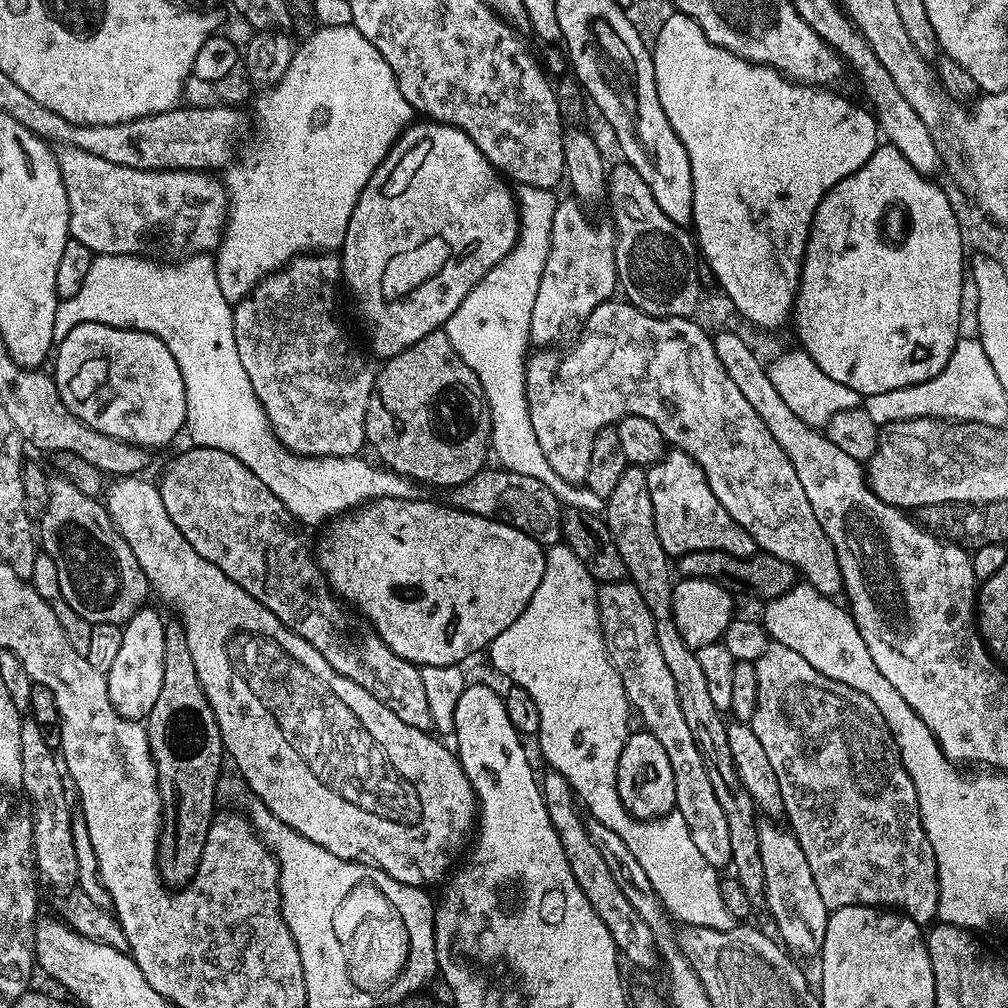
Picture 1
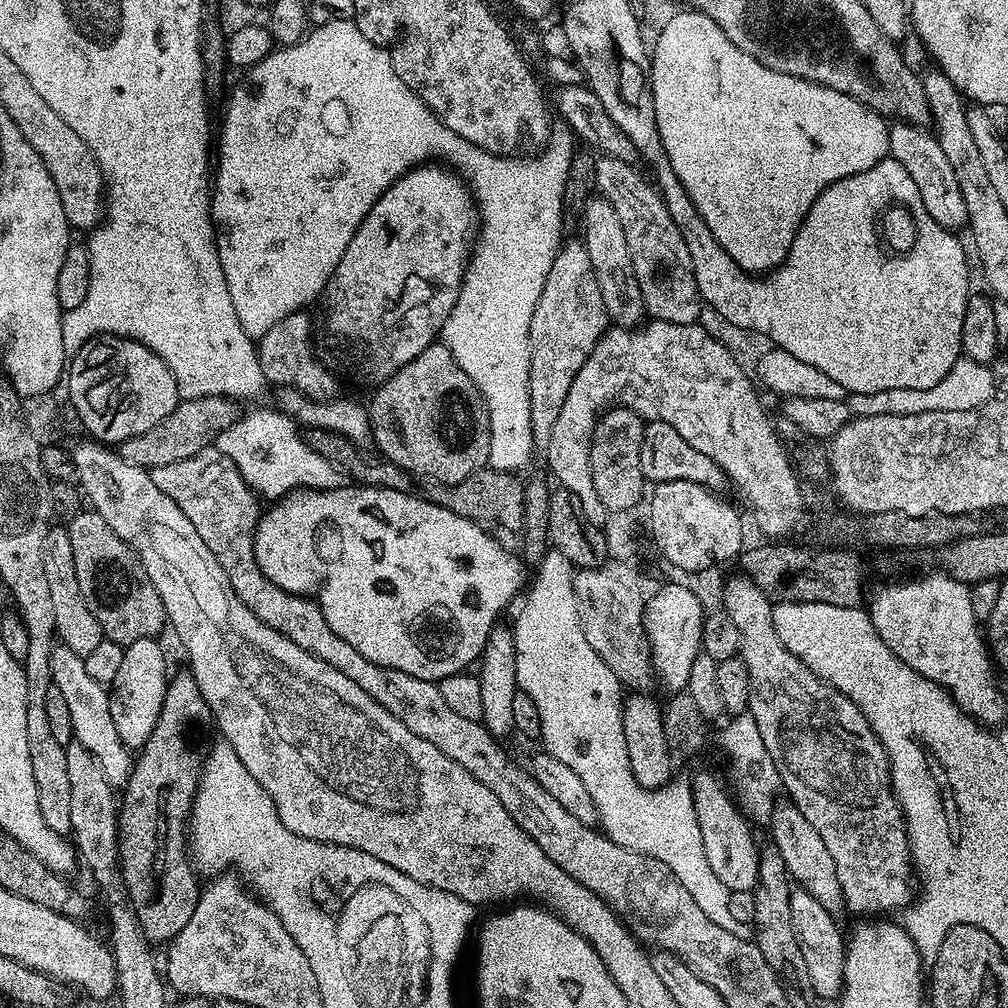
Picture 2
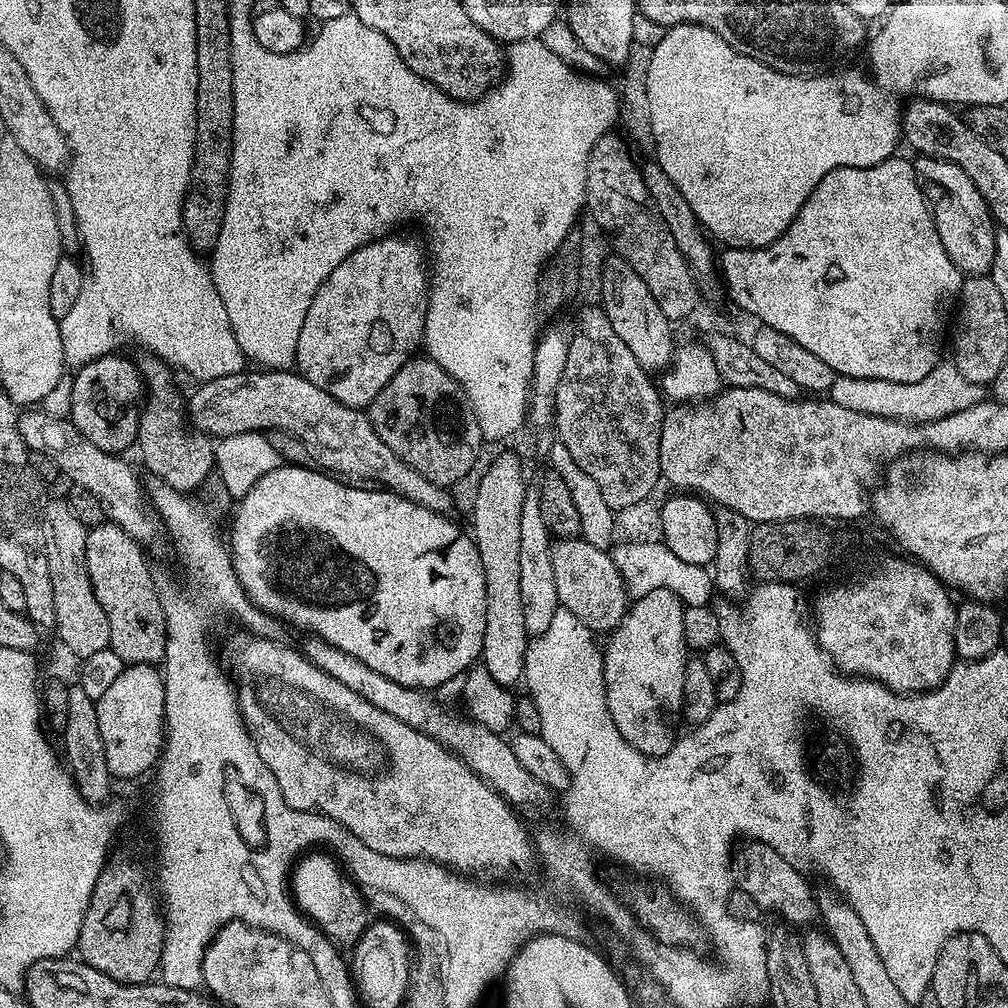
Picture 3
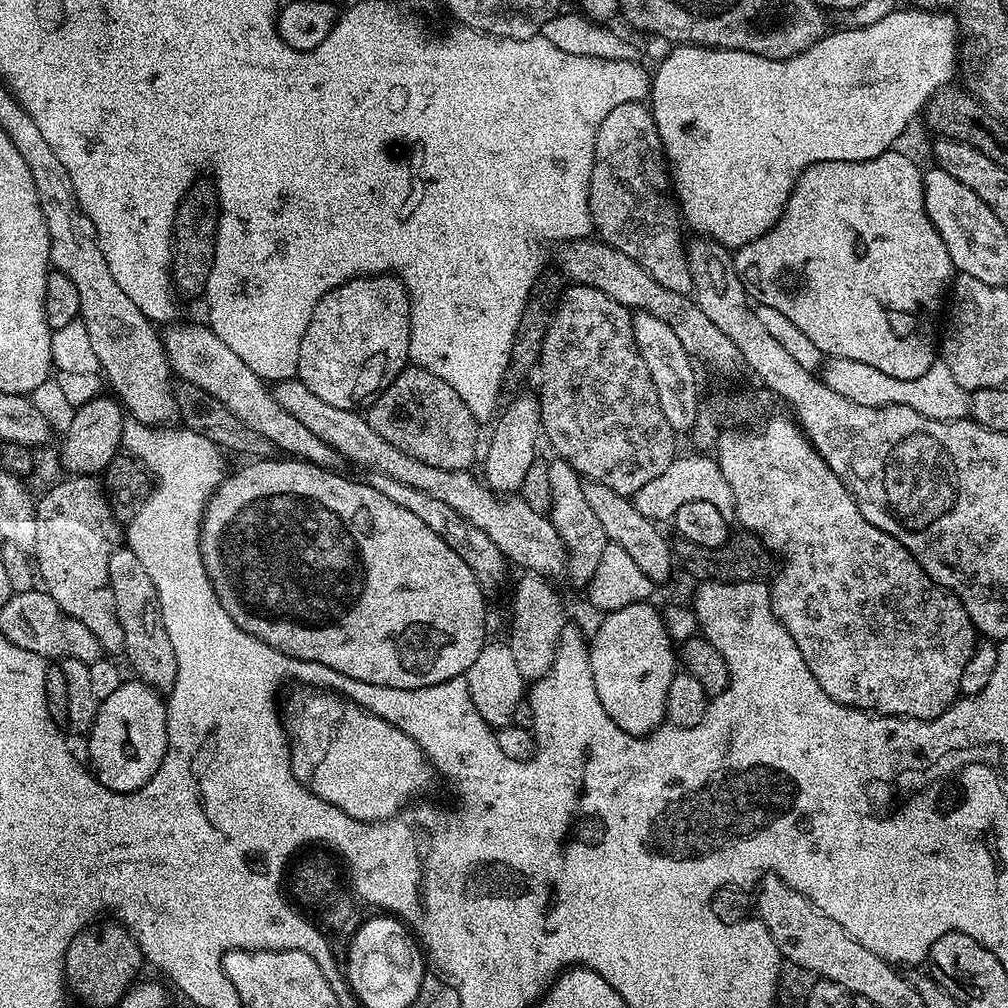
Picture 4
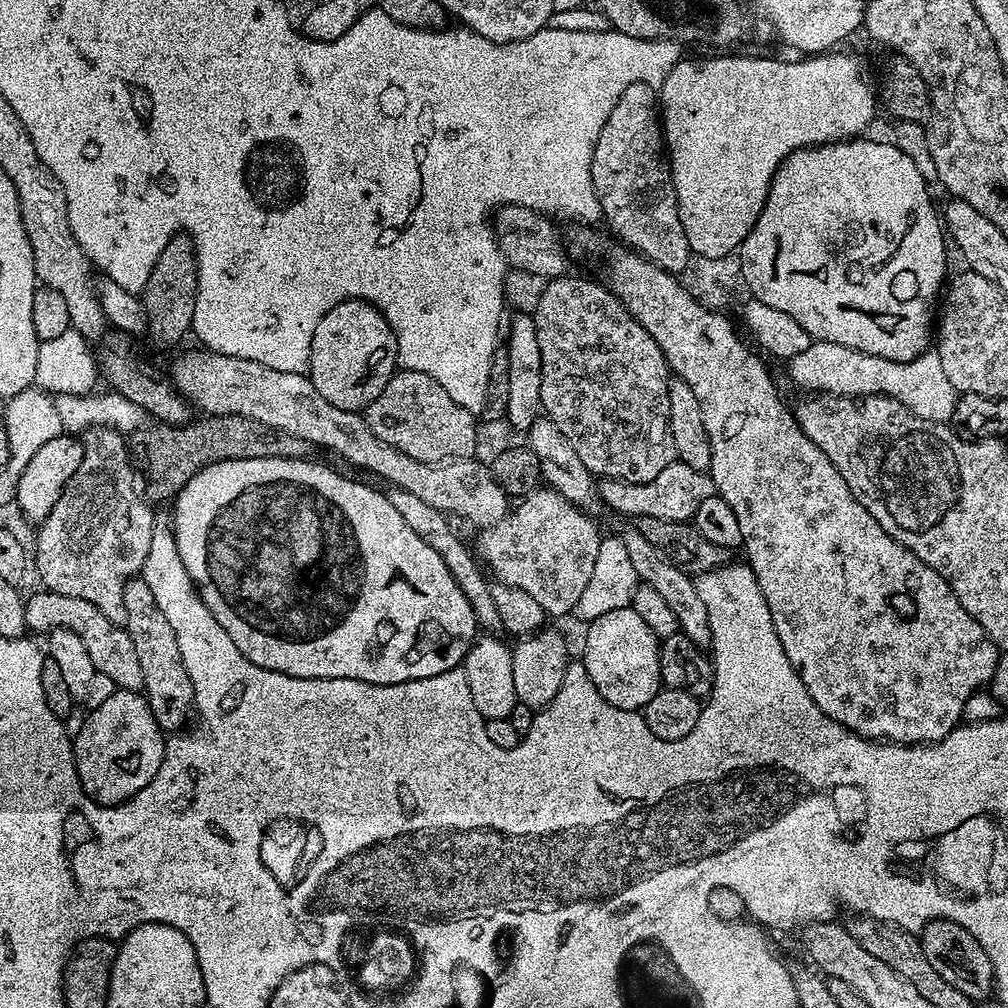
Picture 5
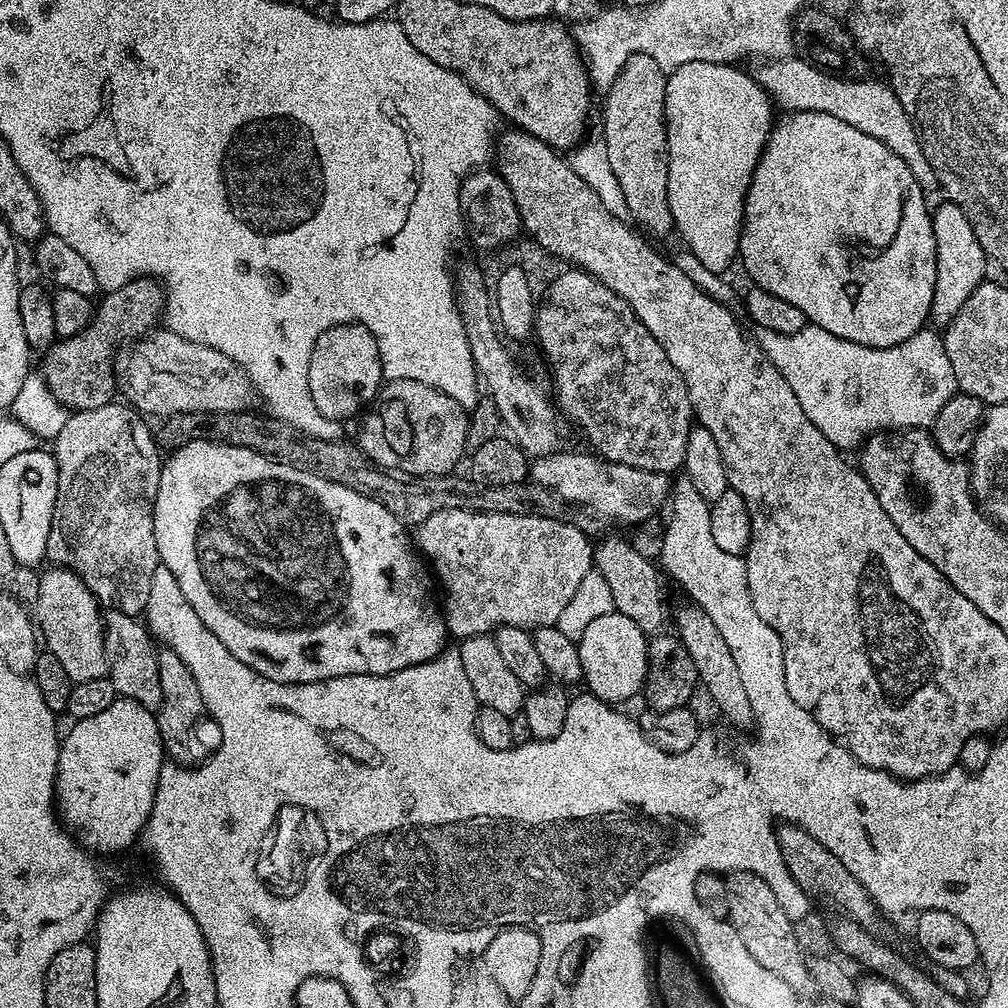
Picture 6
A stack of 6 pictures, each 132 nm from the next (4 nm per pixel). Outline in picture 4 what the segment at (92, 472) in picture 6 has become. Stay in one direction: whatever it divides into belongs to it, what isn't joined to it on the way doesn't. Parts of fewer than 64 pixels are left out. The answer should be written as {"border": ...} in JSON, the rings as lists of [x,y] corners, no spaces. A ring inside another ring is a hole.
{"border":[[[96,476],[64,478],[44,497],[35,501],[36,525],[34,526],[34,567],[42,581],[43,591],[70,618],[78,618],[82,626],[94,634],[101,649],[108,654],[123,653],[126,634],[122,634],[122,622],[118,622],[118,610],[114,606],[114,594],[110,586],[110,558],[122,544],[122,524],[112,513],[103,483]]]}

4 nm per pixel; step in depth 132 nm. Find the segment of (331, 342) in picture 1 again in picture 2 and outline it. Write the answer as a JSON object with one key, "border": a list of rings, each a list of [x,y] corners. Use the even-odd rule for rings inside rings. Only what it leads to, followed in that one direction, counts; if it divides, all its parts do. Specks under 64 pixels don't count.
{"border":[[[301,310],[282,318],[282,322],[270,326],[264,336],[259,337],[258,351],[265,381],[269,385],[292,388],[314,400],[326,400],[337,395],[336,380],[332,372],[316,357],[312,349],[312,324],[307,311]]]}

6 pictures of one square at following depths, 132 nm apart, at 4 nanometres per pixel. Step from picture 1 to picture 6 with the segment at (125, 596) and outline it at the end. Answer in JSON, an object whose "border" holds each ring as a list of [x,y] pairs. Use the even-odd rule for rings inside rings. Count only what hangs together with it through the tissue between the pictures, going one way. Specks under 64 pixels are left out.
{"border":[[[167,646],[156,653],[156,668],[160,671],[164,703],[155,713],[160,737],[169,761],[185,766],[196,766],[205,759],[204,744],[196,737],[196,727],[200,719],[205,719],[206,709],[202,702],[202,690],[198,690],[198,682],[194,682],[194,674],[190,674],[190,666],[178,658],[178,654]]]}

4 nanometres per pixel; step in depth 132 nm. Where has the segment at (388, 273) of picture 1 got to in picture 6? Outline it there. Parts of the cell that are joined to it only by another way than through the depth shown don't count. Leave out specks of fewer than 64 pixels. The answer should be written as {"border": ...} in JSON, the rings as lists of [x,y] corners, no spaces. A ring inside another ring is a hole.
{"border":[[[339,324],[330,330],[326,330],[314,342],[314,350],[310,354],[310,370],[308,381],[310,382],[310,398],[315,411],[323,414],[325,421],[348,420],[351,416],[359,417],[376,399],[376,393],[382,387],[384,371],[378,354],[378,342],[370,330],[361,324]]]}

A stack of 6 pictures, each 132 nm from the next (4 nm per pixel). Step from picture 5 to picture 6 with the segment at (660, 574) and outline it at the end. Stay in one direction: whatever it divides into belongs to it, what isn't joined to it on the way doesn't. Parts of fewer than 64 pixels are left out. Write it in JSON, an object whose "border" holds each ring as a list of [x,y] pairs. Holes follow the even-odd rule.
{"border":[[[684,602],[676,612],[674,632],[680,637],[686,650],[690,650],[690,658],[694,658],[694,666],[698,670],[699,687],[708,691],[713,706],[734,727],[751,729],[754,721],[750,710],[750,698],[746,698],[746,686],[742,683],[738,665],[734,663],[734,654],[730,654],[730,646],[726,646],[726,638],[718,634],[718,626],[714,626],[710,614],[706,614],[706,610],[702,610],[694,602]]]}

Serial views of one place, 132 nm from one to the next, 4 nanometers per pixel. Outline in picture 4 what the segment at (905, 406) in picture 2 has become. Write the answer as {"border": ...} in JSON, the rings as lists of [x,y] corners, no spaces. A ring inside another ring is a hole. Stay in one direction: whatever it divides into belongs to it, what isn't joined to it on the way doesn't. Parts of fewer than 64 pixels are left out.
{"border":[[[834,356],[823,361],[822,379],[834,394],[842,394],[842,398],[850,398],[850,402],[862,402],[862,406],[910,406],[910,410],[918,410],[918,414],[931,420],[962,420],[969,415],[968,389],[958,386],[954,374],[950,374],[950,366],[942,362],[932,364],[922,378],[907,380],[890,378],[890,374],[882,374],[882,370],[866,366],[866,362],[854,362],[854,358]]]}

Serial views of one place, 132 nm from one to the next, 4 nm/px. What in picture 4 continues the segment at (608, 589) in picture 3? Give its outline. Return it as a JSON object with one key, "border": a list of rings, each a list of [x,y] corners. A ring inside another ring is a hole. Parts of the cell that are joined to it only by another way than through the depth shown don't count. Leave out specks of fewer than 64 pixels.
{"border":[[[299,378],[281,380],[275,385],[274,395],[276,401],[306,430],[314,430],[322,442],[326,442],[334,450],[338,450],[347,461],[354,460],[362,464],[366,470],[381,472],[394,482],[402,482],[406,486],[414,486],[414,490],[422,490],[424,494],[430,494],[432,498],[442,498],[446,506],[458,510],[462,518],[474,522],[478,530],[486,530],[490,542],[498,546],[505,561],[509,565],[517,564],[529,573],[545,578],[553,578],[566,568],[566,553],[564,543],[558,534],[551,519],[545,513],[538,510],[530,510],[526,502],[519,495],[508,494],[498,498],[479,475],[475,476],[472,470],[442,470],[434,466],[426,466],[426,462],[418,462],[410,454],[398,450],[398,446],[390,446],[382,434],[378,434],[370,426],[370,422],[359,411],[338,410],[338,406],[329,406],[322,402],[314,390],[310,390]]]}

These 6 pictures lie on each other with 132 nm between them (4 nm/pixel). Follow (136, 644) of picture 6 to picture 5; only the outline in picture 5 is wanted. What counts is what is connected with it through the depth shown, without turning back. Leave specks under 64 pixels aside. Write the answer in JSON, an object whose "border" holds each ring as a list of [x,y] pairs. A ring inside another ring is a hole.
{"border":[[[39,591],[32,597],[29,595],[24,601],[26,629],[29,633],[47,634],[55,628],[70,630],[78,634],[78,638],[82,638],[82,643],[90,654],[90,662],[94,662],[96,670],[112,679],[117,689],[125,692],[140,692],[143,689],[142,665],[134,651],[134,642],[130,642],[130,634],[123,626],[110,622],[110,618],[106,618],[106,614],[102,614],[102,610],[94,606],[94,602],[85,602],[83,598],[70,598],[57,592]]]}

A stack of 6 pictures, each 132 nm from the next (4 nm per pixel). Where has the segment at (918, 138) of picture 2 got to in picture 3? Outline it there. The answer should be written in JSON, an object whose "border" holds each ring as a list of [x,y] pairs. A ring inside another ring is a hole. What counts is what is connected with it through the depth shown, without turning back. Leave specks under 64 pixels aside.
{"border":[[[917,155],[914,167],[916,181],[920,184],[920,189],[924,199],[928,201],[929,208],[932,209],[932,221],[938,230],[938,238],[942,238],[942,246],[946,246],[946,254],[950,254],[950,262],[954,262],[954,266],[958,266],[961,273],[968,276],[982,276],[991,273],[998,230],[982,194],[978,194],[974,182],[970,182],[970,178],[966,178],[966,174],[962,174],[962,170],[958,170],[958,166],[945,160],[935,160],[929,156]]]}

